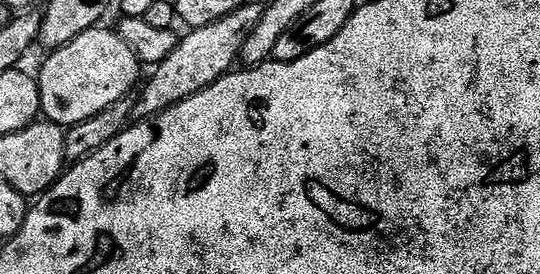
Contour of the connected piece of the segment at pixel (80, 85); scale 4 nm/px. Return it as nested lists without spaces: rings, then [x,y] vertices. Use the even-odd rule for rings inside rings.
[[[104,29],[82,32],[82,36],[70,40],[70,44],[47,55],[48,59],[38,73],[40,108],[47,121],[65,128],[77,126],[79,122],[98,116],[98,112],[110,108],[115,102],[121,102],[133,93],[132,89],[137,89],[141,81],[140,59],[115,29]]]

